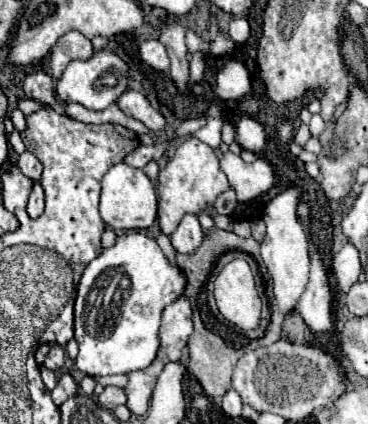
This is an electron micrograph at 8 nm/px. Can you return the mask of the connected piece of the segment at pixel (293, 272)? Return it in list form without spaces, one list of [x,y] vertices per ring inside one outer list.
[[[289,186],[283,191],[283,194],[275,196],[263,210],[263,220],[267,224],[267,236],[261,242],[261,256],[269,270],[273,292],[275,292],[277,304],[283,314],[291,312],[297,306],[297,300],[309,278],[307,238],[301,228],[301,222],[297,220],[297,202],[299,202],[299,190],[295,186]]]

